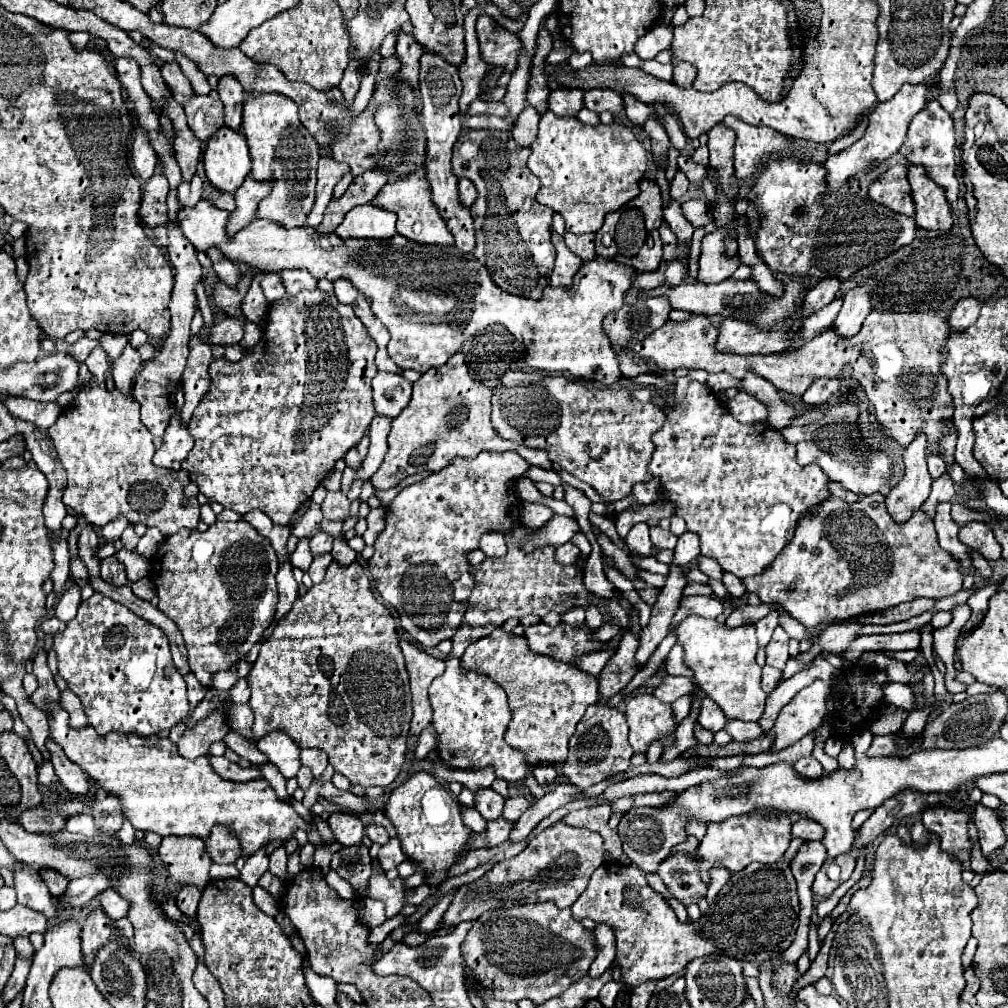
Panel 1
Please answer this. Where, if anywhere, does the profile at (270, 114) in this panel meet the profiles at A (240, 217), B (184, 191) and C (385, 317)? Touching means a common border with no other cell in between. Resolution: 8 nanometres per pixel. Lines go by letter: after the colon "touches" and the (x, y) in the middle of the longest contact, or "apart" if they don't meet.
A: touches (267, 194)
B: apart
C: touches (279, 222)

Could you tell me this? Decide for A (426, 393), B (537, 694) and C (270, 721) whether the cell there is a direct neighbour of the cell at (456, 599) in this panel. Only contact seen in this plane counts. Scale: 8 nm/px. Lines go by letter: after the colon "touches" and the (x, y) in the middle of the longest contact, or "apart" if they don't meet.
A: touches (485, 451)
B: apart
C: touches (380, 597)

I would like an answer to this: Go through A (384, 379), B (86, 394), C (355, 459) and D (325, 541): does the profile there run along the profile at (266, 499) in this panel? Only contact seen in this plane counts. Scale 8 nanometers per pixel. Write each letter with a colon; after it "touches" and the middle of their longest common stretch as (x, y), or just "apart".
A: touches (372, 393)
B: touches (187, 472)
C: touches (355, 445)
D: apart

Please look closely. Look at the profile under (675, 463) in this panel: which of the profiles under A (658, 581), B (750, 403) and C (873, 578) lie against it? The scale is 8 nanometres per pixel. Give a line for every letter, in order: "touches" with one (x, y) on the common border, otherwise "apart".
A: apart
B: touches (738, 421)
C: touches (793, 533)

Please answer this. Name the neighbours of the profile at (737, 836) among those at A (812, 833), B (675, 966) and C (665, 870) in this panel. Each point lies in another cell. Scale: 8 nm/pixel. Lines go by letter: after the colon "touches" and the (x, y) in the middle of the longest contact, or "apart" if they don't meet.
A: touches (790, 827)
B: touches (758, 862)
C: touches (702, 858)

